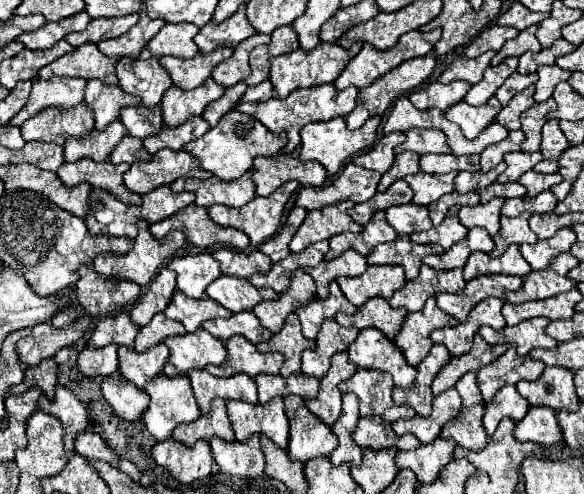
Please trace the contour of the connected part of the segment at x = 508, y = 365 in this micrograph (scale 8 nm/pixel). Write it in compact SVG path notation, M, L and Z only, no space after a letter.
M511 347L493 363L481 367L477 371L477 387L481 391L483 401L491 401L493 395L507 383L517 385L519 381L535 381L541 377L545 365L541 361L533 361L529 355L521 357Z

